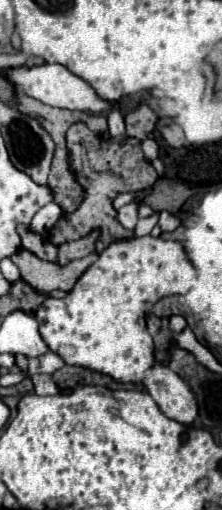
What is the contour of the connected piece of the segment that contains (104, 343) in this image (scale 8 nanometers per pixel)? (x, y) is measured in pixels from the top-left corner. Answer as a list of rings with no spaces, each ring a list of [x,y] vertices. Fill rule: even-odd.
[[[152,236],[120,240],[98,256],[66,298],[44,300],[36,310],[40,334],[66,364],[98,370],[120,382],[142,382],[168,418],[190,428],[198,418],[194,392],[168,366],[152,362],[154,344],[146,330],[146,314],[162,296],[186,294],[194,280],[196,270],[180,242]]]

